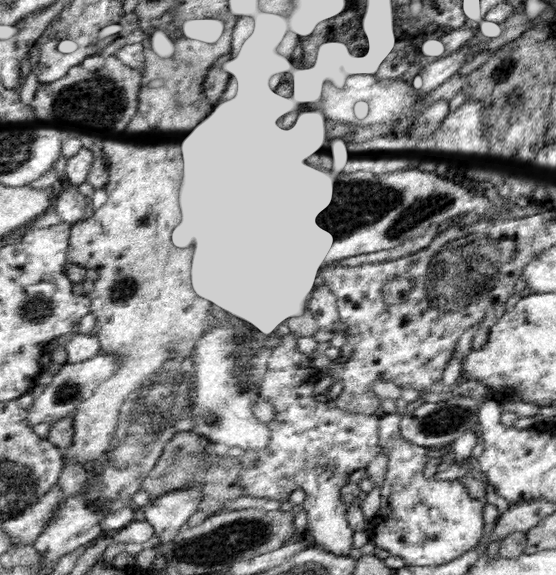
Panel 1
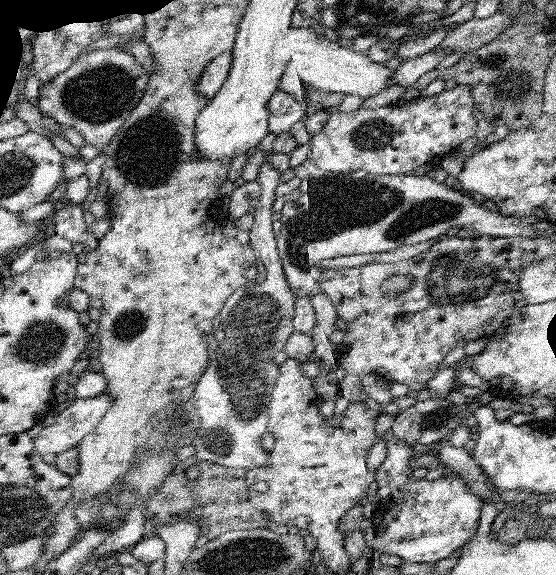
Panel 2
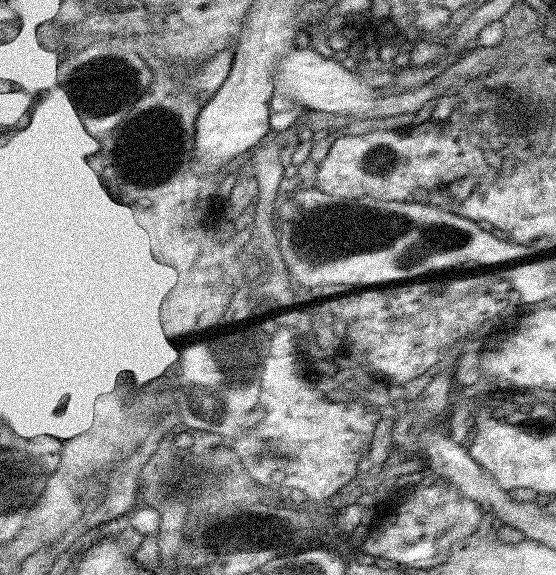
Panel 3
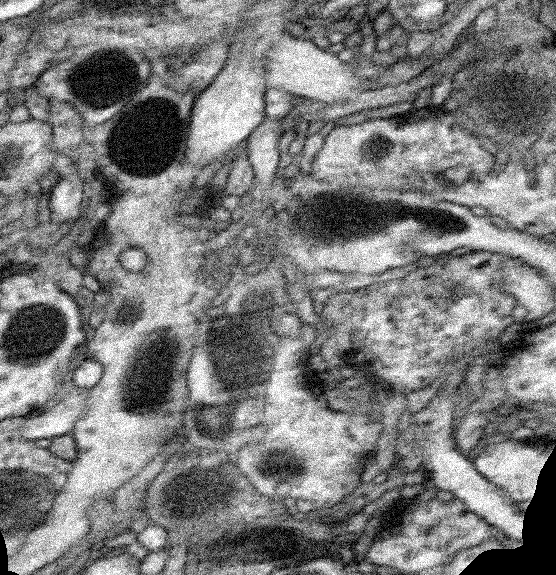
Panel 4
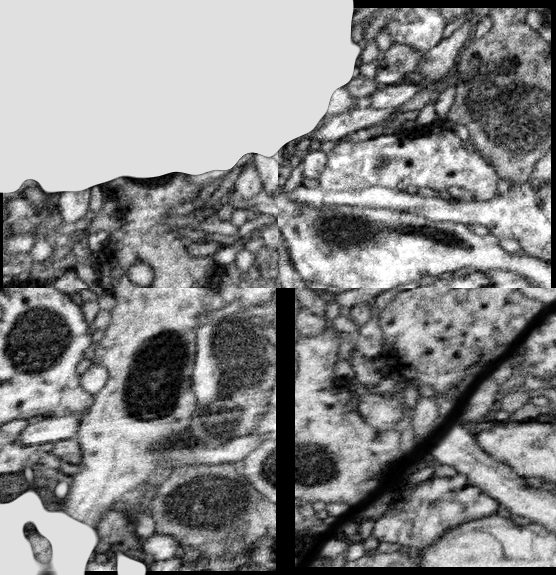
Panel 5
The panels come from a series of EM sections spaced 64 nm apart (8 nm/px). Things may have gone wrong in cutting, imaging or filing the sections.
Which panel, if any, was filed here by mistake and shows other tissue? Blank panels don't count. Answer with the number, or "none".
none

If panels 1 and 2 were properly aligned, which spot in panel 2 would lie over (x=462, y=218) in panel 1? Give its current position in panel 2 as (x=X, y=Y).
(x=464, y=228)

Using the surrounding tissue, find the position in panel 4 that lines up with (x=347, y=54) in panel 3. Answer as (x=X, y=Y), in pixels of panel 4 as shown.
(x=344, y=46)

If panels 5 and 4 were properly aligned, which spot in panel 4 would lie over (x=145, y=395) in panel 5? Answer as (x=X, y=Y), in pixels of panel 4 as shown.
(x=139, y=390)

